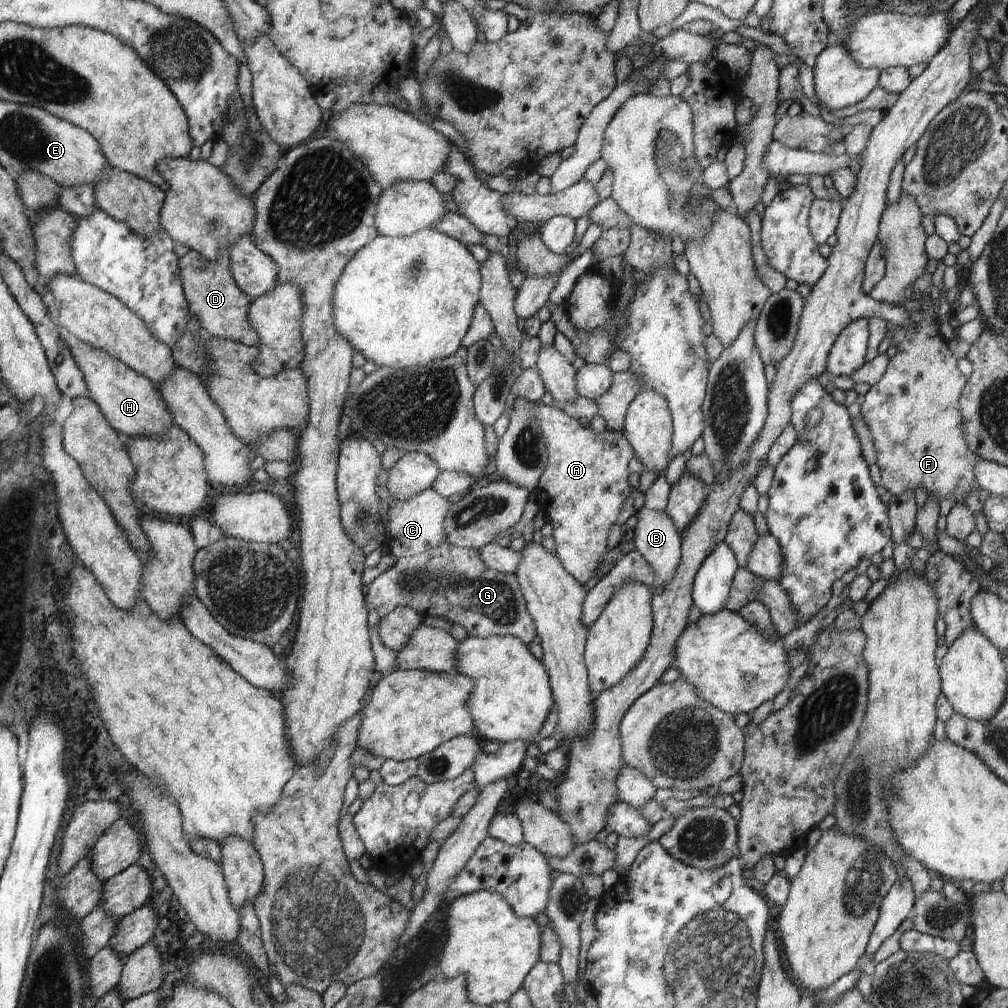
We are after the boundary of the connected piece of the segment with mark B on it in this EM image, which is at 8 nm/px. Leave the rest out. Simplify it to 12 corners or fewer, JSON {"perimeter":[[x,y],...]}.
{"perimeter":[[640,508],[636,551],[654,569],[653,590],[668,584],[682,538],[664,512]]}

